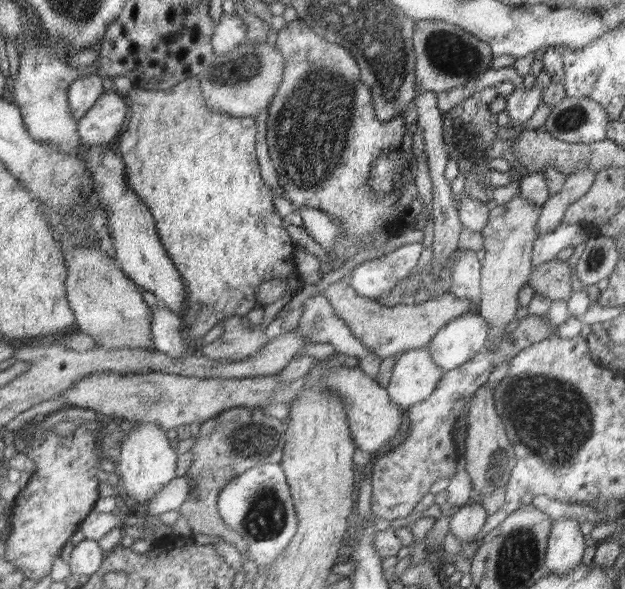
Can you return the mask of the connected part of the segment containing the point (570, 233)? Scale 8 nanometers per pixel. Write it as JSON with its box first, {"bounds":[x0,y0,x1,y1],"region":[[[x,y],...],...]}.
{"bounds":[532,224,589,266],"region":[[[560,224],[552,232],[539,234],[533,244],[532,264],[540,266],[549,260],[556,259],[556,255],[563,248],[576,247],[589,239],[588,232],[583,224]]]}

